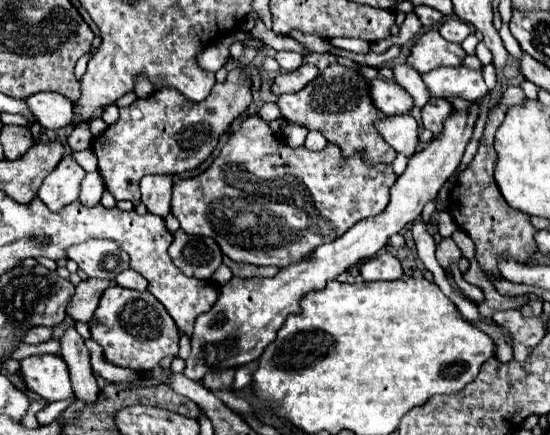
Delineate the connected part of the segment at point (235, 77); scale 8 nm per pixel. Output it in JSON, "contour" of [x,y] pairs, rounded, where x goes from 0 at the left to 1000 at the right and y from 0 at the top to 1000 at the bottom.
{"contour":[[[429,156],[415,166],[415,184],[407,193],[393,193],[385,216],[360,239],[342,234],[320,207],[291,207],[284,216],[276,211],[269,225],[244,230],[229,248],[218,248],[215,280],[196,290],[167,326],[193,437],[211,460],[236,460],[251,469],[258,405],[331,400],[353,391],[389,349],[396,317],[429,267],[447,257],[455,234],[455,175],[447,161]]]}

